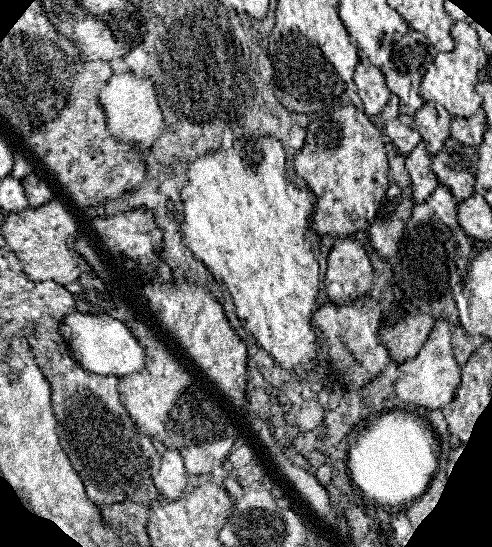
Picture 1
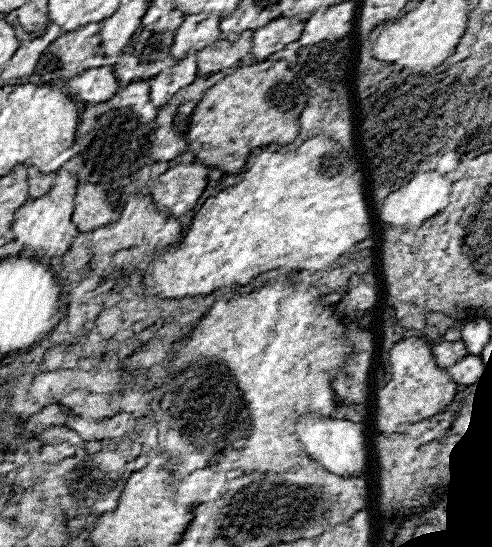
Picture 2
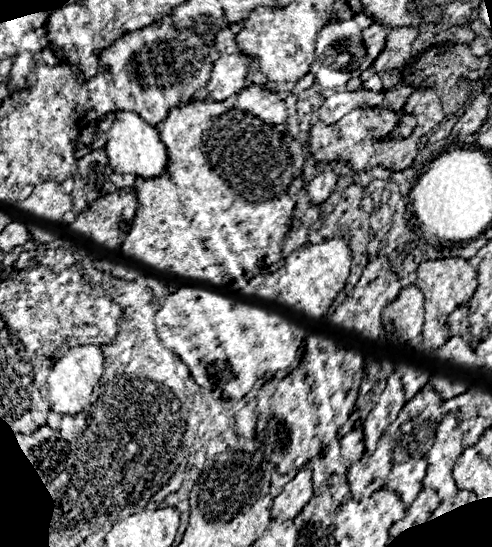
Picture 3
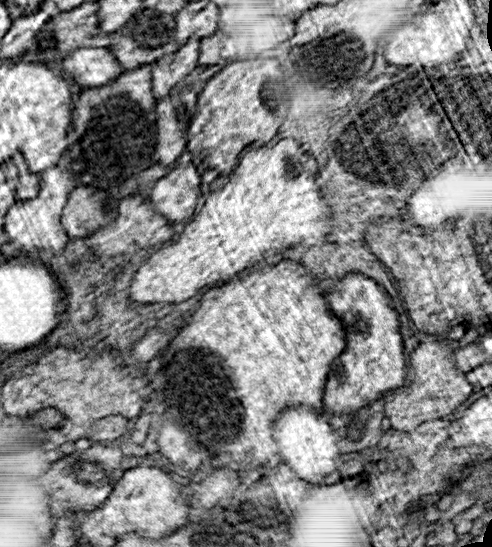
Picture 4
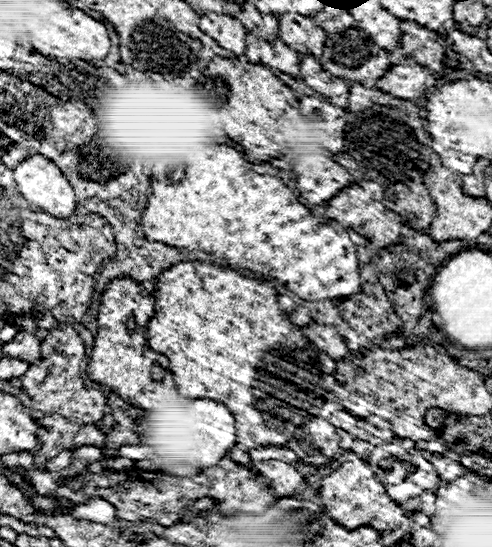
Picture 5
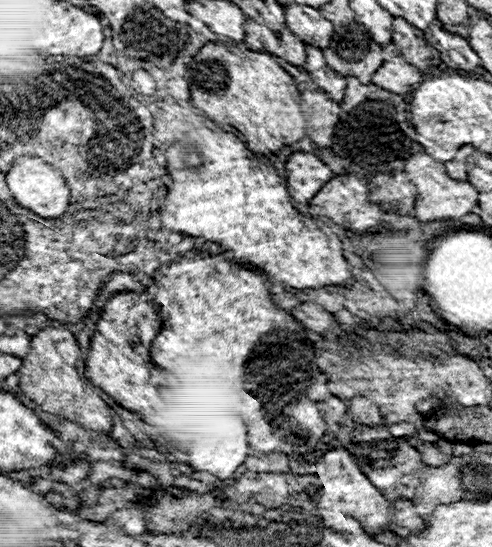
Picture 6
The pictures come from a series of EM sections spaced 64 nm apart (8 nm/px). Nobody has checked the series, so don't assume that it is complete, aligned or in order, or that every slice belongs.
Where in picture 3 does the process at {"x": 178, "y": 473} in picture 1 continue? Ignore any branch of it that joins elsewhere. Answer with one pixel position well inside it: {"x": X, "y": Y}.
{"x": 229, "y": 76}

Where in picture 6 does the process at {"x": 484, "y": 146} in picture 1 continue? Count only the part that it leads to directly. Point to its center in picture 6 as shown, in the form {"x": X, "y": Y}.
{"x": 380, "y": 23}

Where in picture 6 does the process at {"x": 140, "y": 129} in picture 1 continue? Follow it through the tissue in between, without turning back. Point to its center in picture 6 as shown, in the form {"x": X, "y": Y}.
{"x": 38, "y": 188}

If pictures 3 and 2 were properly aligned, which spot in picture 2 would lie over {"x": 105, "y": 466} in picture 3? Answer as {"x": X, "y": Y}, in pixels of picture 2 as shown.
{"x": 430, "y": 117}

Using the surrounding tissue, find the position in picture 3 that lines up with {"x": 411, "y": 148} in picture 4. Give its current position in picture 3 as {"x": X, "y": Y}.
{"x": 124, "y": 425}

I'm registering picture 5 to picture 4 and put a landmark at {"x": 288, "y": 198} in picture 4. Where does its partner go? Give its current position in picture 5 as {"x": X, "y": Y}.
{"x": 175, "y": 201}

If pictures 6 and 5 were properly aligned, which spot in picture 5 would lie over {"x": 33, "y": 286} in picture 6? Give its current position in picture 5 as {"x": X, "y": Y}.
{"x": 38, "y": 282}

